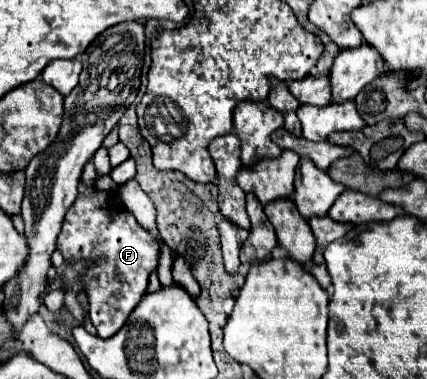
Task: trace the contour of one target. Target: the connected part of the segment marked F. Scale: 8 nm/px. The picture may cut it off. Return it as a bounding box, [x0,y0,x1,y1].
[57,185,159,339]

